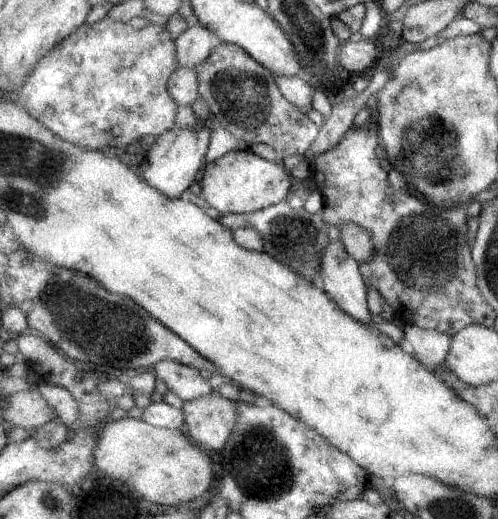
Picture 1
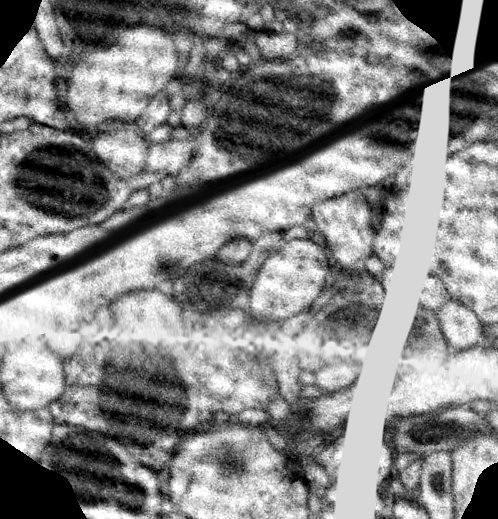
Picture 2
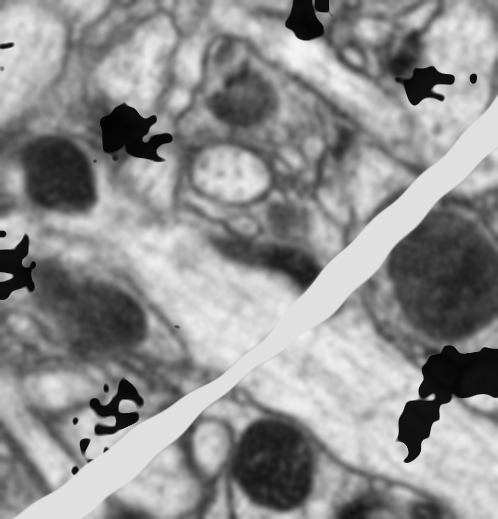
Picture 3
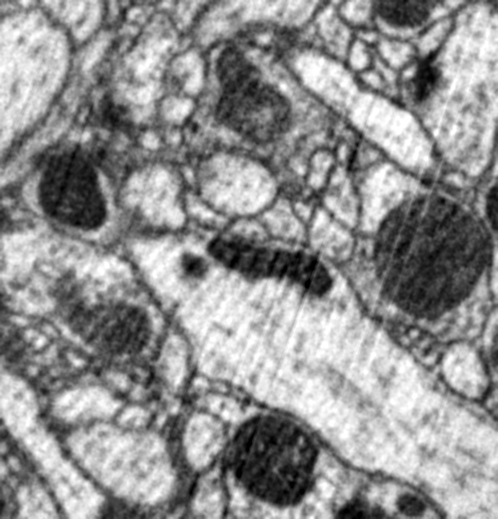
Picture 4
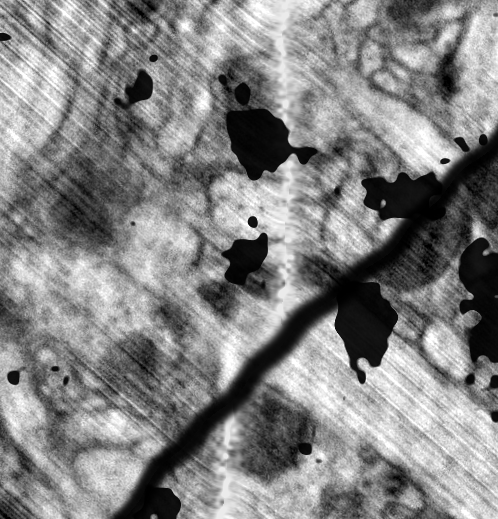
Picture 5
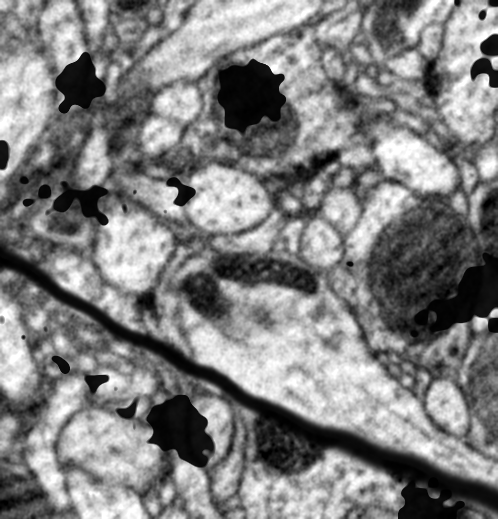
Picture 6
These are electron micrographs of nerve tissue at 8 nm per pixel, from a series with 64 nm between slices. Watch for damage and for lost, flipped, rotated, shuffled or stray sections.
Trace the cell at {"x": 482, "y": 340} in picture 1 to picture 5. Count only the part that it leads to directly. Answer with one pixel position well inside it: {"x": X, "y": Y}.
{"x": 445, "y": 348}

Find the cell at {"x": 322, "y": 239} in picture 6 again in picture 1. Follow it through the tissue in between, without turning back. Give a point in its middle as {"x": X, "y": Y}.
{"x": 344, "y": 280}

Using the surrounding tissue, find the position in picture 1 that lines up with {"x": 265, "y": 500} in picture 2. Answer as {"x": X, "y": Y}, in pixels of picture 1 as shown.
{"x": 442, "y": 92}

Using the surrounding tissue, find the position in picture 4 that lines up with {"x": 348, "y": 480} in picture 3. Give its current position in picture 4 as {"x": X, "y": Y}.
{"x": 346, "y": 477}

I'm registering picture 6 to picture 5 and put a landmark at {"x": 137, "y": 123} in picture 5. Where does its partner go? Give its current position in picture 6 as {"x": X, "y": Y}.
{"x": 123, "y": 120}

